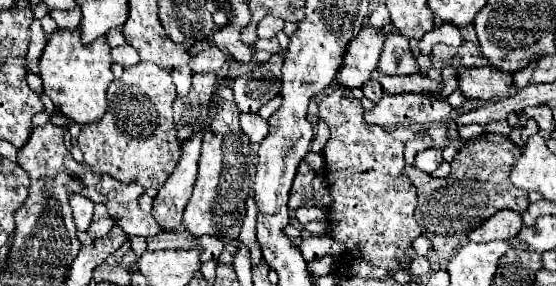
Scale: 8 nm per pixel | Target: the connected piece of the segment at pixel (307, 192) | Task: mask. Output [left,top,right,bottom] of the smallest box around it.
[288,161,316,211]

